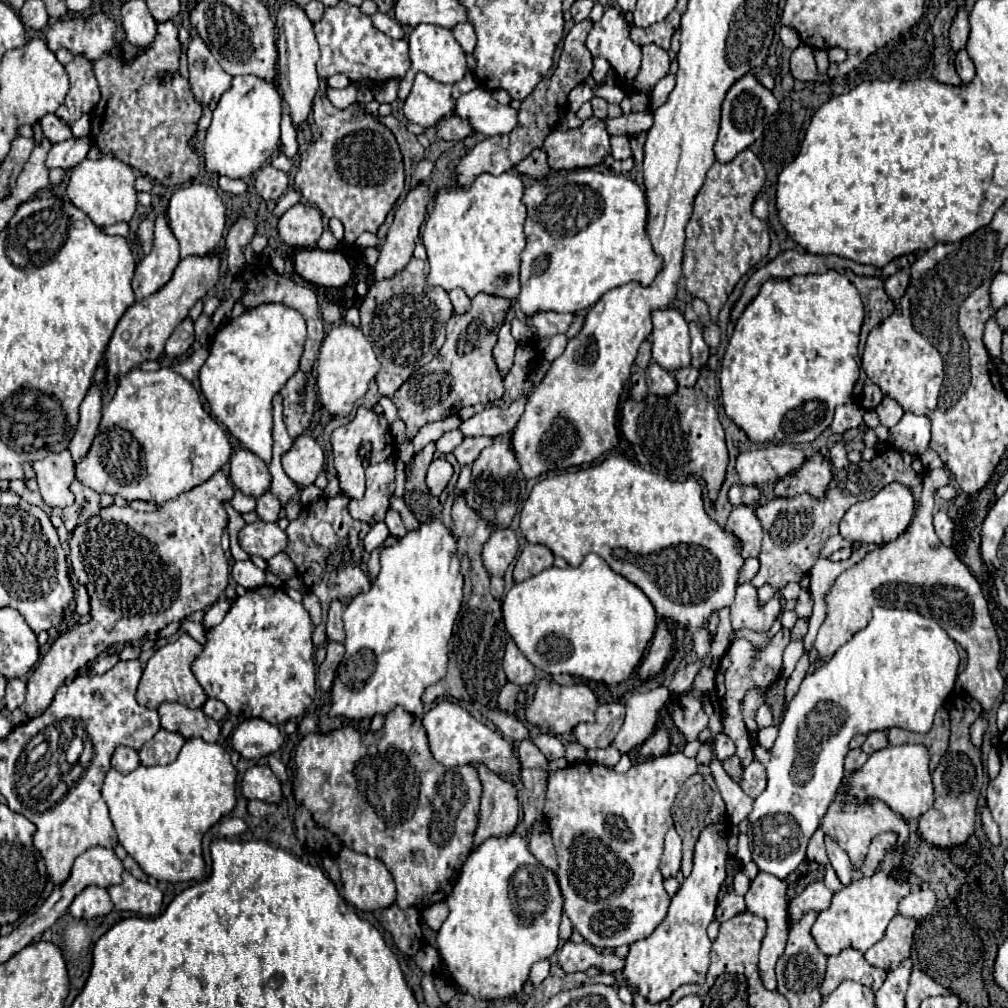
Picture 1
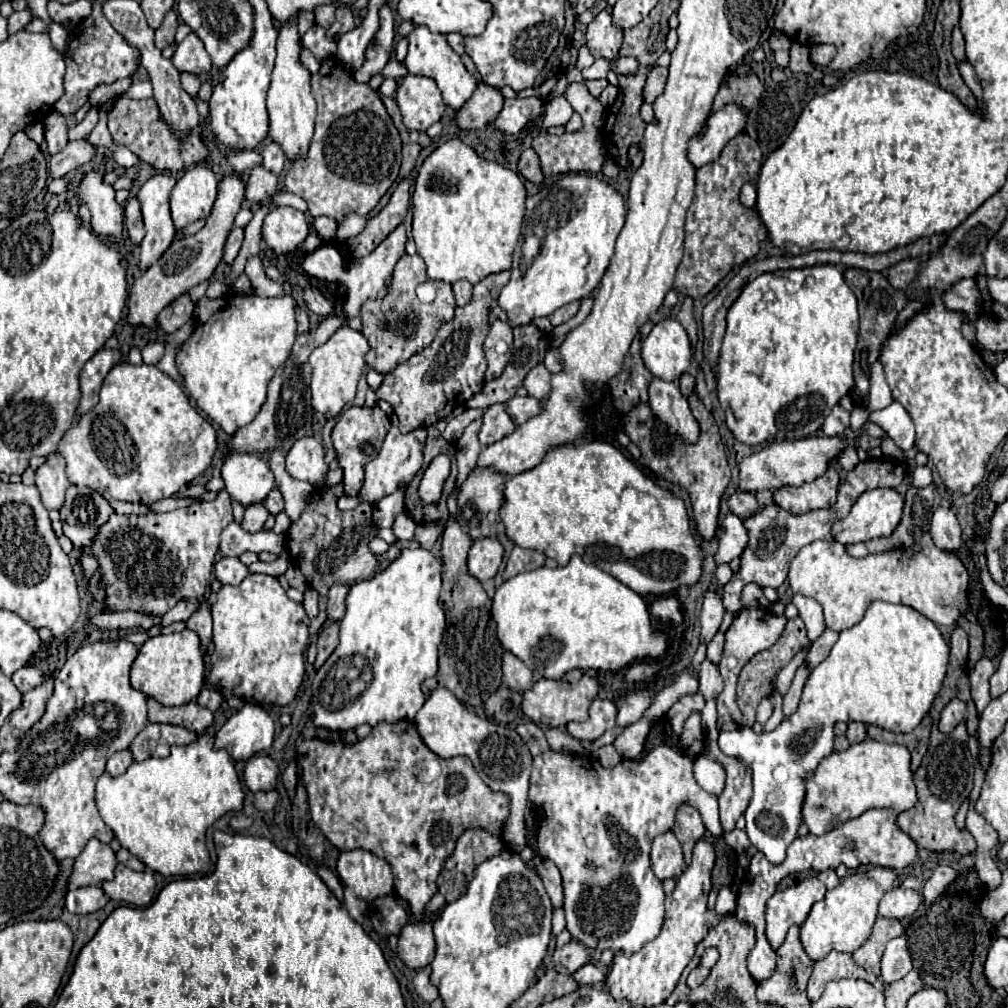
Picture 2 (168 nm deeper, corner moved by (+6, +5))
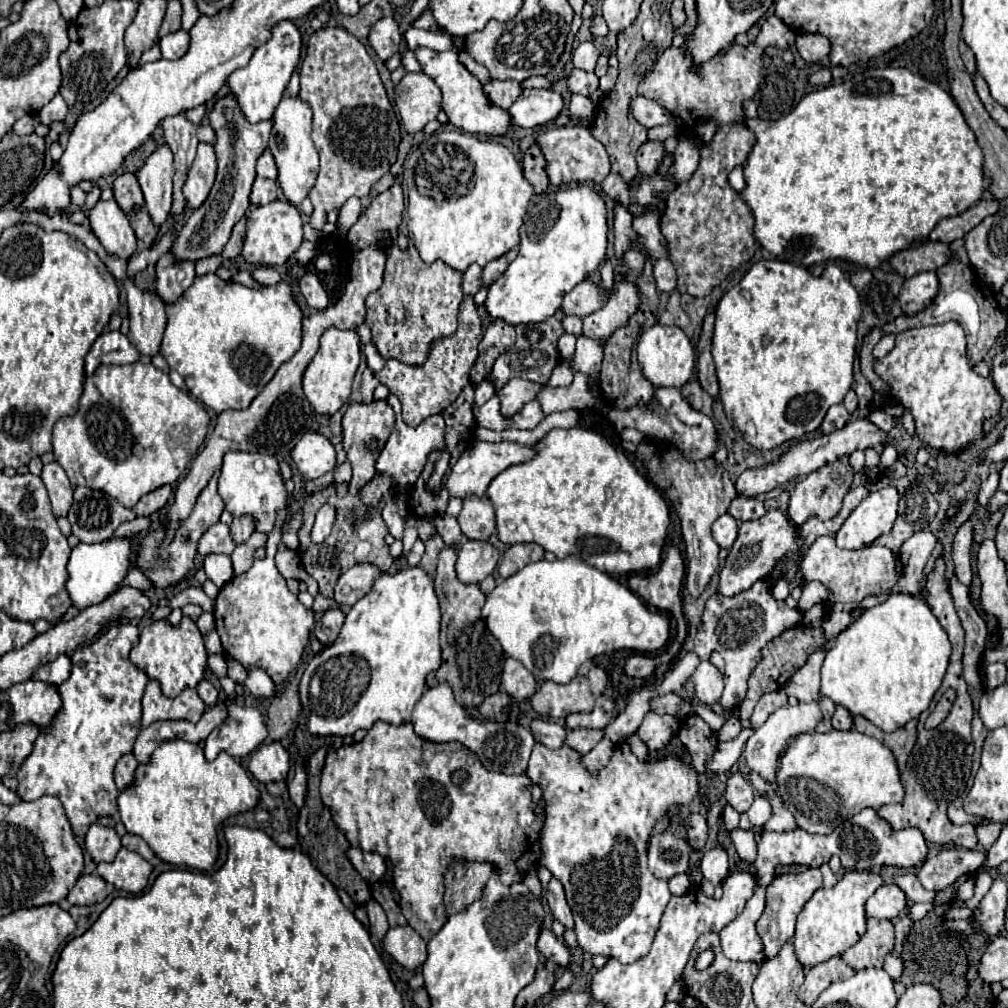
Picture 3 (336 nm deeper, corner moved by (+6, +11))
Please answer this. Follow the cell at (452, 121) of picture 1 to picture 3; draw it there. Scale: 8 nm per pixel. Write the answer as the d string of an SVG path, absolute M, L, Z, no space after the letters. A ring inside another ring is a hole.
M490 79L488 83L484 83L484 95L488 97L488 101L502 109L510 109L510 105L518 99L520 93L522 89L520 89L520 83L516 81Z

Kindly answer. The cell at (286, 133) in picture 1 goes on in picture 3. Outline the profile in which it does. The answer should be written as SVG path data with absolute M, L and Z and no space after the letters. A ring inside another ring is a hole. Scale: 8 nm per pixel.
M266 149L266 153L262 153L262 157L258 159L256 171L258 171L260 177L266 177L266 179L276 179L278 177L278 169L274 165L274 157L272 157L270 149Z

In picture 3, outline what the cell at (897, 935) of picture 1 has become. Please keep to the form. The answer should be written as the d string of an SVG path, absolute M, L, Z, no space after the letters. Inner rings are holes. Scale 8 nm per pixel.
M868 919L868 929L864 937L850 947L842 959L854 967L860 969L880 969L884 965L886 955L894 949L894 925L888 919Z

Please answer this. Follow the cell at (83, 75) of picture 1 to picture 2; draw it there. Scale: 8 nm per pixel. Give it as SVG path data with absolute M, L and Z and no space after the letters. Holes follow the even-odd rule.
M94 1L92 13L82 19L78 25L72 27L66 47L66 75L64 75L64 89L66 93L54 105L56 111L62 115L74 115L86 101L90 91L102 83L114 83L124 77L132 77L140 65L140 51L132 47L106 19L102 13L102 3Z

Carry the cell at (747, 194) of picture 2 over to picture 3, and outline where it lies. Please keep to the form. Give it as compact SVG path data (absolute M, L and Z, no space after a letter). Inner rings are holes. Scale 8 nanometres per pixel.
M734 167L732 169L732 173L728 175L728 183L730 183L730 187L734 189L734 191L742 191L742 189L746 189L746 179L744 179L744 167Z

